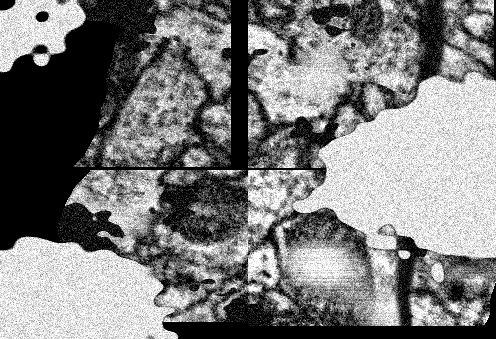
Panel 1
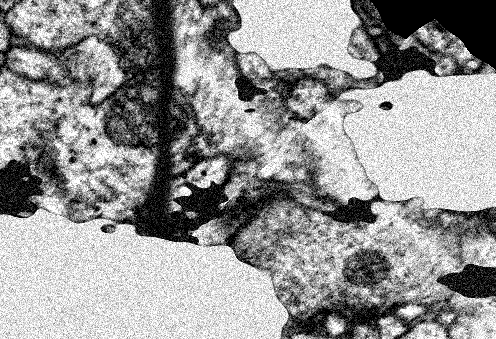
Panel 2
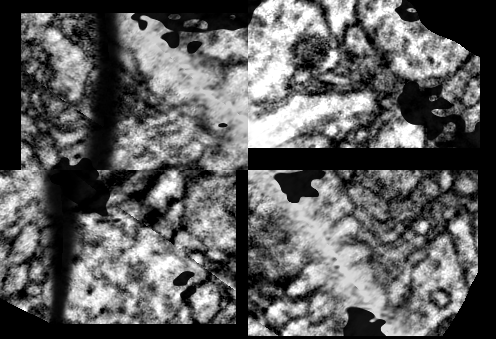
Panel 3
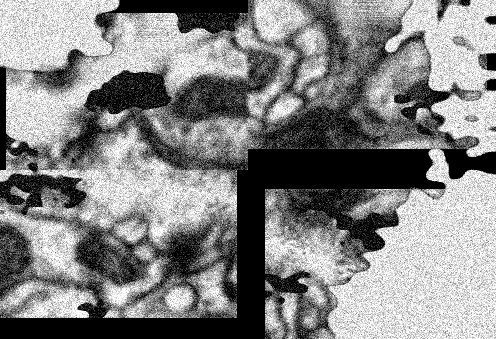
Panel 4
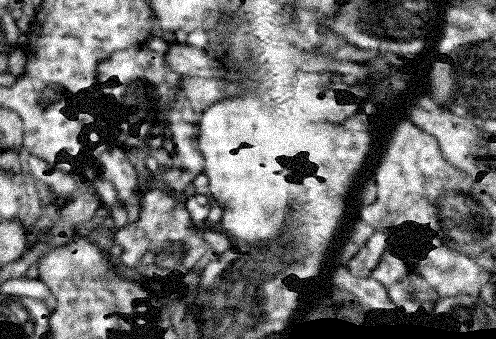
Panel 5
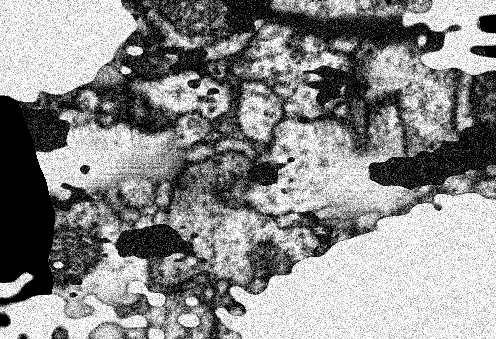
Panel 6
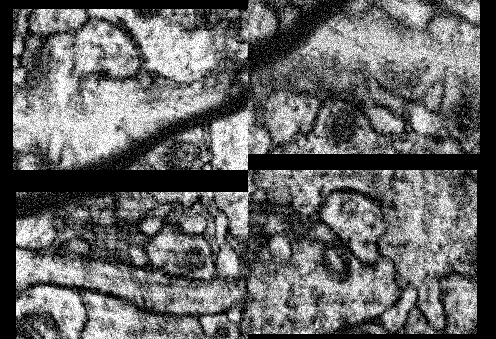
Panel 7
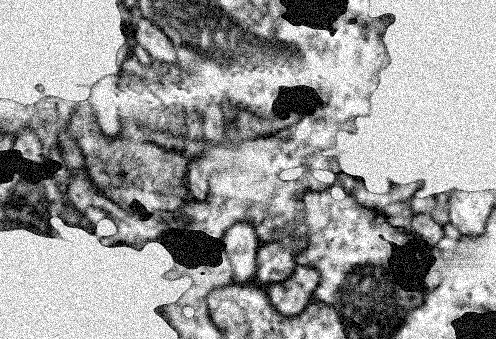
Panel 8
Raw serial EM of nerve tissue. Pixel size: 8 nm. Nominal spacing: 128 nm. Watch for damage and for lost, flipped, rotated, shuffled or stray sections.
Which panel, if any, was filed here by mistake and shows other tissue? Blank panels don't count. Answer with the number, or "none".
4

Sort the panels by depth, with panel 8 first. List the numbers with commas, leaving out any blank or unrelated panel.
8, 3, 1, 2, 6, 7, 5

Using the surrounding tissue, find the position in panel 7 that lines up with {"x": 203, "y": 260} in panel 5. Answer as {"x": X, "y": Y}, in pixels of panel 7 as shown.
{"x": 227, "y": 255}

